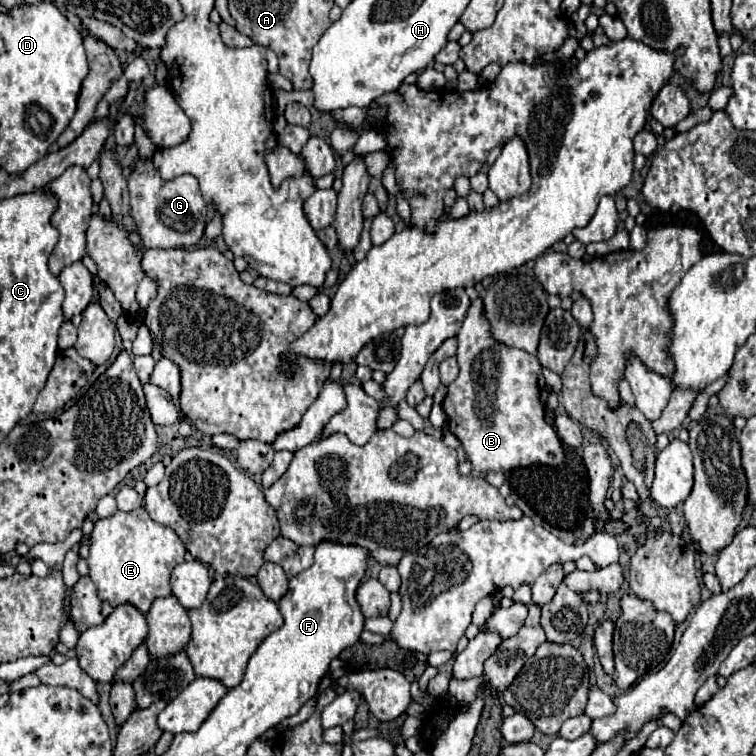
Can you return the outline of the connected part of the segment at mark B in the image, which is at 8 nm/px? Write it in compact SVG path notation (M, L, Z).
M479 297L471 301L461 331L457 333L457 361L461 371L459 377L447 387L449 391L443 401L443 409L447 413L451 433L463 443L469 463L473 465L471 475L483 475L485 471L509 471L521 465L559 465L563 461L561 439L555 429L545 423L545 417L541 417L551 391L541 373L539 359L521 349L503 345L493 337L491 323L485 317L485 307Z

